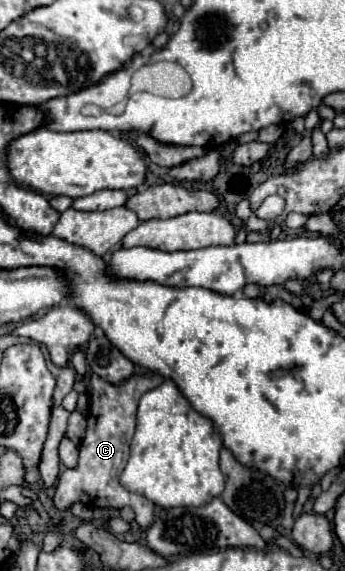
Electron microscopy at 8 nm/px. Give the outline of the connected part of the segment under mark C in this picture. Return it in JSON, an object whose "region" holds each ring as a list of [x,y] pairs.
{"region":[[[96,374],[90,376],[90,384],[88,384],[88,394],[90,394],[90,408],[88,408],[88,428],[86,428],[86,436],[84,442],[80,444],[80,462],[78,468],[74,470],[64,470],[58,476],[58,484],[56,484],[56,494],[54,494],[54,504],[58,510],[68,510],[74,502],[82,502],[84,506],[102,506],[102,508],[122,508],[122,506],[130,506],[136,512],[136,522],[142,528],[148,528],[152,524],[154,518],[154,504],[144,498],[142,494],[134,494],[128,492],[126,488],[120,486],[118,476],[126,466],[128,454],[130,454],[130,440],[134,436],[134,426],[136,426],[136,406],[138,400],[144,392],[156,388],[164,378],[154,374],[152,378],[148,376],[138,376],[134,374],[132,378],[124,380],[122,384],[108,384],[102,378],[98,378]]]}

